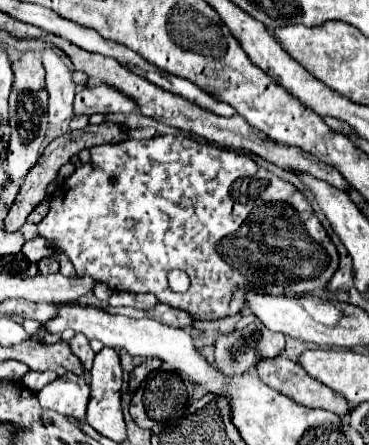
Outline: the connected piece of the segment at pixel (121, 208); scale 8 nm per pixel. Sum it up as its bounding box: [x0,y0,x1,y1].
[39,136,339,320]

